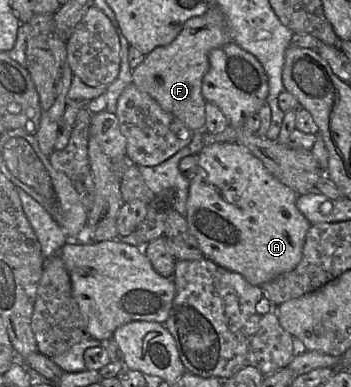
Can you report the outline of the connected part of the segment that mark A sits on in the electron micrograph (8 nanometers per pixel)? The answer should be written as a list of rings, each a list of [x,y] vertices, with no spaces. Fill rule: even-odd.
[[[215,143],[198,153],[195,176],[190,179],[185,218],[204,257],[241,274],[252,285],[262,286],[296,268],[302,259],[306,234],[311,223],[296,206],[298,195],[276,179],[246,147],[235,143]]]

